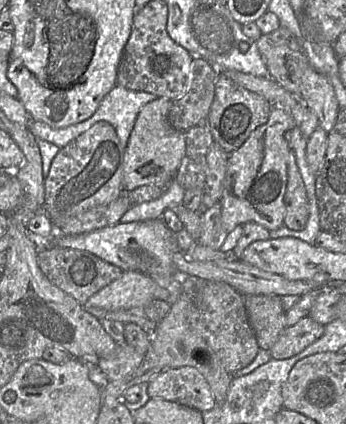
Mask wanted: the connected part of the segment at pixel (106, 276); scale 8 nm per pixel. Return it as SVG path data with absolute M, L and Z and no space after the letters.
M41 246L38 251L37 261L41 271L53 285L72 296L82 305L123 272L121 268L88 251L69 247Z

